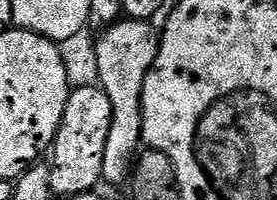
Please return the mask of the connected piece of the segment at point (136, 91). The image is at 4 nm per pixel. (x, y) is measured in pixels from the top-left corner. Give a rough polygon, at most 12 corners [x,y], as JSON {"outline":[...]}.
{"outline":[[124,18],[95,43],[113,105],[102,182],[126,184],[160,32]]}

